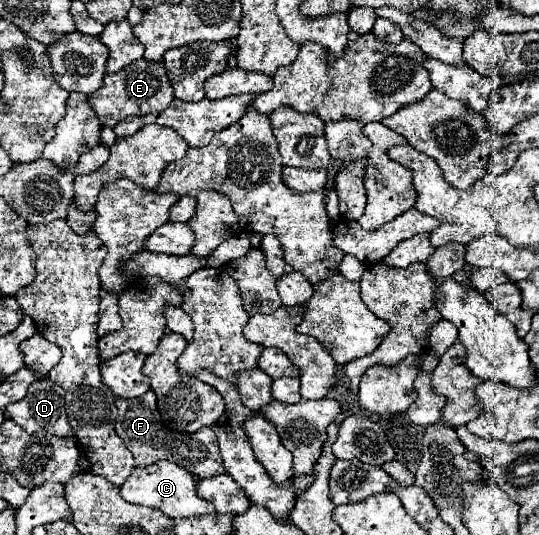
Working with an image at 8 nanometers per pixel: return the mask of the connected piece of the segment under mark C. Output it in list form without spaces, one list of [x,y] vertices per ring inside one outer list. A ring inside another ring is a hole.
[[[159,461],[149,467],[135,467],[129,479],[121,487],[121,497],[127,503],[137,503],[137,505],[159,509],[163,515],[171,519],[185,519],[185,517],[199,517],[199,515],[215,513],[215,507],[197,495],[195,483],[197,483],[197,477],[185,471],[183,467],[171,461]]]

